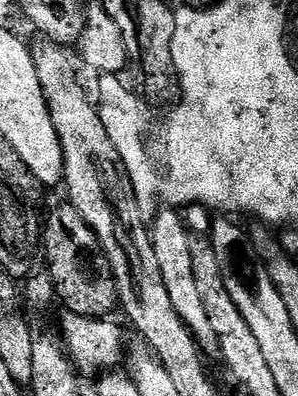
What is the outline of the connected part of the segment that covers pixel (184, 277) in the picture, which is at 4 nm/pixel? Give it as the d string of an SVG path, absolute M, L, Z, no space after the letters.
M159 209L150 232L152 248L156 252L156 260L160 264L160 276L164 276L164 288L168 288L168 296L172 296L172 308L180 316L187 329L194 336L194 341L207 355L218 354L218 341L216 332L212 332L212 323L204 312L204 303L200 301L200 295L196 289L196 280L192 273L192 252L190 243L191 233L186 227L183 215L174 210Z

